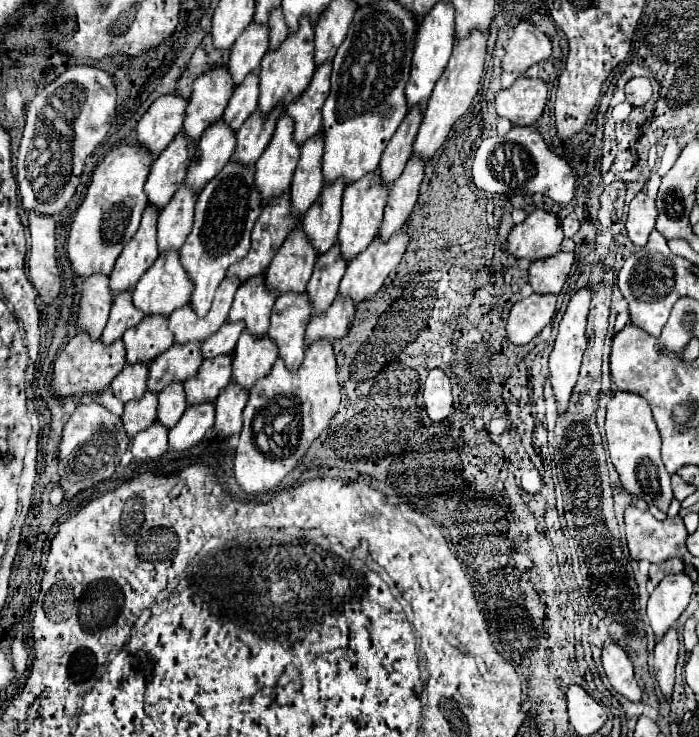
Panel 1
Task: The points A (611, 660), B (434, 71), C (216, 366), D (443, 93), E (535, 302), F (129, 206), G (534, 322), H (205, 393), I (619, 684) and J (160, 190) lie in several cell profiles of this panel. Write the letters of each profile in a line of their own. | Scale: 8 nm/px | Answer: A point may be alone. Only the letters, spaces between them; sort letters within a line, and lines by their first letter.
A I
B
C H
D
E G
F
J

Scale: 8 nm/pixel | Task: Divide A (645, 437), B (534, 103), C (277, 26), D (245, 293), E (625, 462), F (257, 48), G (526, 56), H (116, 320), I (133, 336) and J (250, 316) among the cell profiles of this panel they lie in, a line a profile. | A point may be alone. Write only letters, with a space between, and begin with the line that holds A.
A E
B
C
D J
F
G
H
I

